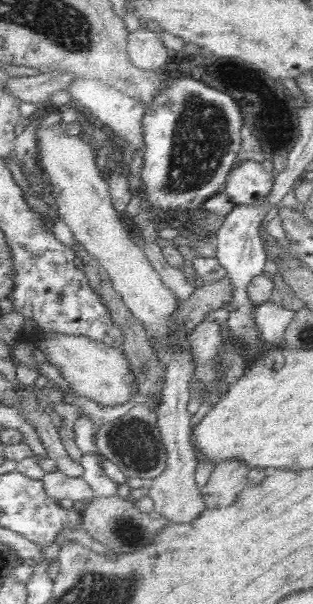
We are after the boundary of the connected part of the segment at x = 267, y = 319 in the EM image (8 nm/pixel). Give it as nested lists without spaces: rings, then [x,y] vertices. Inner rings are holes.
[[[266,302],[259,307],[256,314],[256,325],[265,342],[276,344],[276,348],[286,347],[283,340],[284,329],[291,323],[295,312]]]

